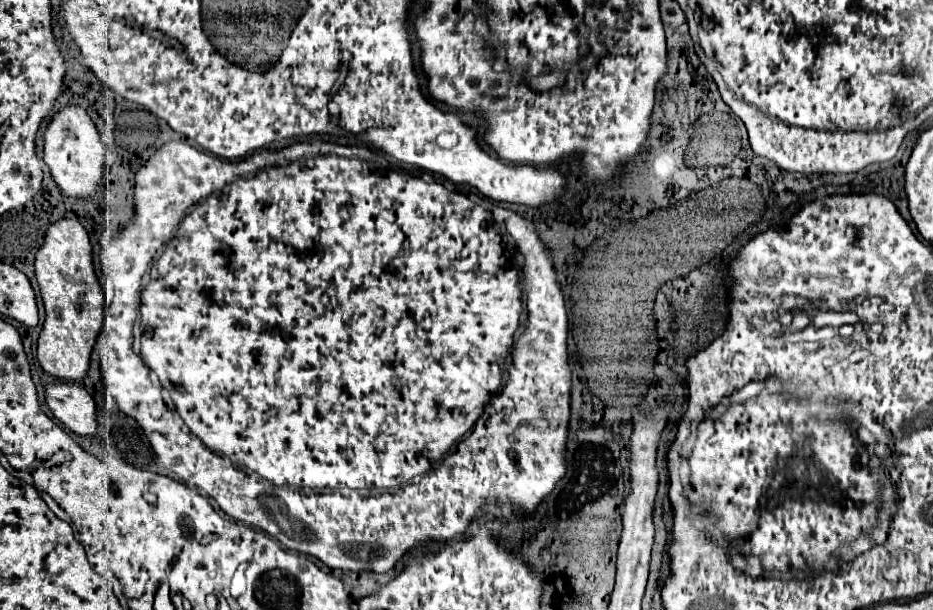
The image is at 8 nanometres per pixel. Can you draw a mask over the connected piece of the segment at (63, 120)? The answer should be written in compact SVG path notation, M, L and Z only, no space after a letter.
M69 104L51 118L43 134L43 148L45 148L45 164L49 166L63 194L73 198L91 198L95 194L99 182L103 180L105 146L99 138L97 126L81 106Z

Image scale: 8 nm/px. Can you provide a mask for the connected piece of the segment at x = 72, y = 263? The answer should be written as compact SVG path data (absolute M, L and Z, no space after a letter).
M63 218L63 220L53 222L47 228L43 246L35 254L35 276L37 276L37 284L39 284L43 306L45 306L45 324L39 334L39 342L37 342L37 360L47 374L61 378L61 380L67 380L67 382L79 382L81 378L85 378L85 374L89 370L91 348L93 348L95 338L97 338L101 324L103 324L105 296L103 296L101 284L95 276L89 234L77 220Z

